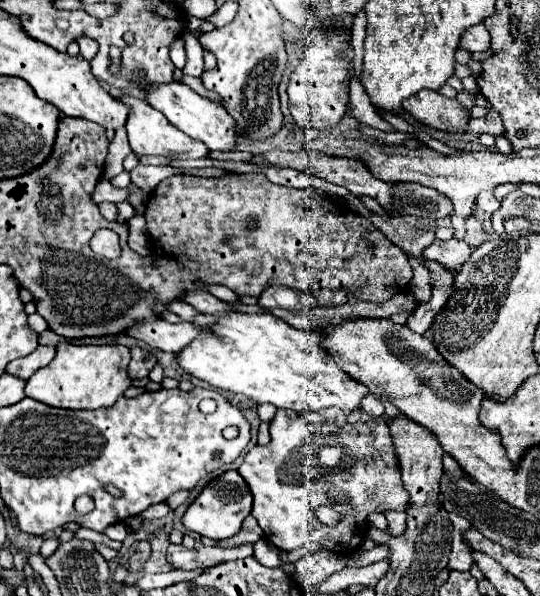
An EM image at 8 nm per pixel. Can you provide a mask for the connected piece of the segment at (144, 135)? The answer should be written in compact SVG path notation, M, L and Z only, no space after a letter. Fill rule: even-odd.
M127 95L121 97L121 101L131 107L129 119L127 119L127 137L129 137L131 151L135 155L163 155L163 157L169 157L169 159L207 159L209 157L211 151L201 141L191 139L181 129L173 127L165 119L165 115L161 111L153 109L147 101L127 97Z

